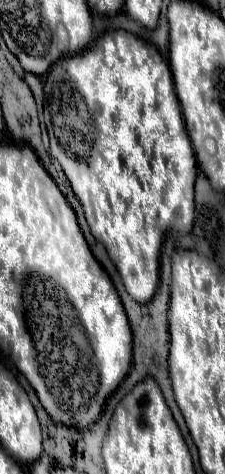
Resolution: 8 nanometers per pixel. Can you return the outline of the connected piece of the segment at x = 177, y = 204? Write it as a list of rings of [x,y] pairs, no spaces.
[[[122,29],[108,31],[108,33],[100,35],[100,41],[96,45],[92,45],[90,49],[80,51],[78,55],[68,59],[66,63],[58,61],[50,69],[46,83],[44,83],[44,121],[46,121],[46,127],[48,127],[48,135],[50,135],[52,157],[62,165],[74,193],[78,195],[78,199],[84,207],[86,221],[90,225],[92,235],[96,237],[98,243],[102,243],[106,247],[106,251],[108,251],[110,259],[114,261],[130,297],[134,301],[142,303],[142,305],[150,303],[154,293],[156,293],[156,287],[158,287],[160,245],[162,245],[164,233],[168,233],[170,229],[178,229],[180,233],[188,233],[192,229],[192,223],[194,223],[194,181],[196,181],[196,175],[198,175],[198,165],[196,165],[196,155],[192,153],[192,143],[190,143],[188,133],[184,129],[184,119],[182,119],[180,103],[178,103],[178,97],[176,97],[176,91],[174,91],[170,67],[164,63],[160,51],[154,45],[150,45],[150,43],[142,41],[140,37],[136,37],[128,31],[122,31]]]

